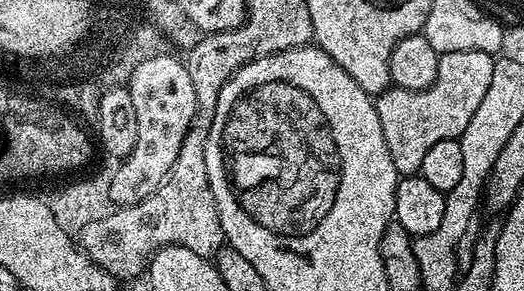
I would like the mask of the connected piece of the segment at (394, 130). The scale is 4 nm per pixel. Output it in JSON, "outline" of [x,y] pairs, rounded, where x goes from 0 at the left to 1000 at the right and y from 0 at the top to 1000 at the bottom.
{"outline":[[[926,175],[847,182],[838,199],[834,271],[817,306],[781,313],[746,299],[714,337],[742,546],[750,546],[750,574],[763,601],[794,605],[811,533],[832,491],[842,491],[842,478],[874,478],[895,436],[895,409],[903,409],[918,340],[926,340],[926,313],[933,313],[945,216],[947,199]]]}

